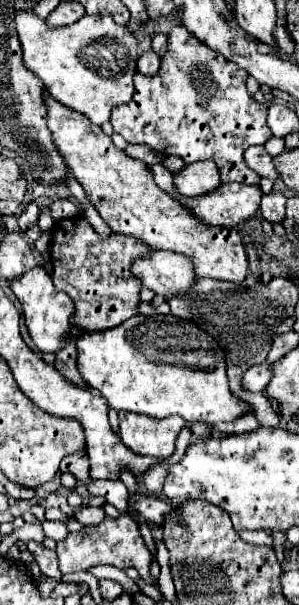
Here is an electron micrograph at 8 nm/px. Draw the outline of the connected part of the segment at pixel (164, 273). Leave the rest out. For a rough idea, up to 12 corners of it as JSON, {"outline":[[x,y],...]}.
{"outline":[[153,249],[133,261],[143,287],[163,297],[195,283],[191,259]]}

